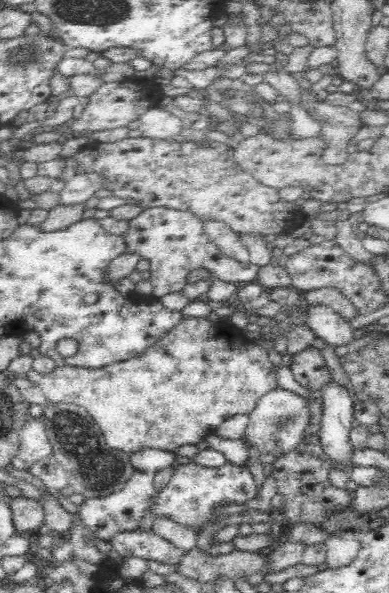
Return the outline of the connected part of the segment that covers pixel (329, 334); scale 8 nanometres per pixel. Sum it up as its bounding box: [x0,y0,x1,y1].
[305,305,354,347]

